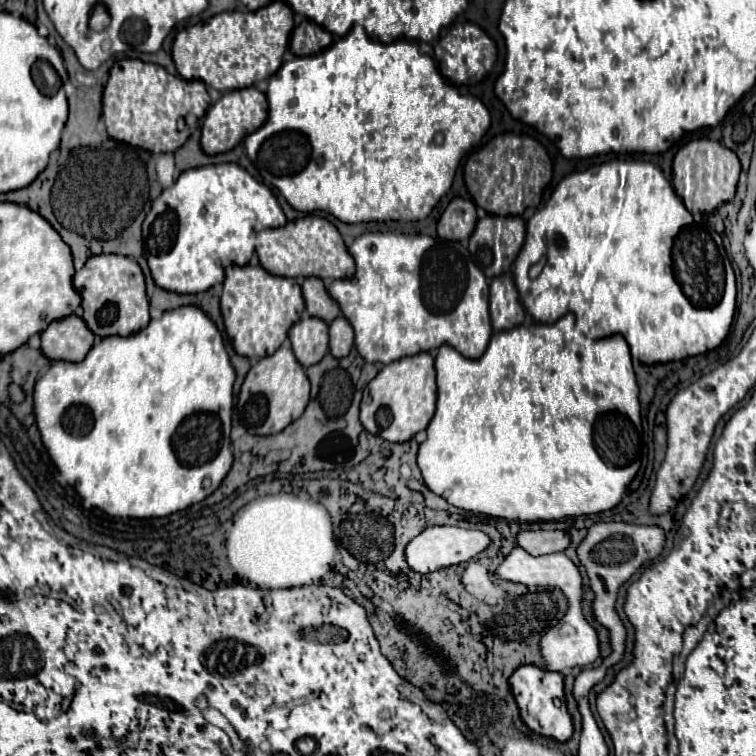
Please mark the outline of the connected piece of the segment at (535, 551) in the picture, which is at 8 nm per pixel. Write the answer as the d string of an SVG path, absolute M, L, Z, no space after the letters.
M525 530L519 534L517 542L529 554L541 556L541 554L551 554L551 552L563 552L571 544L571 536L563 530L553 530L553 532Z

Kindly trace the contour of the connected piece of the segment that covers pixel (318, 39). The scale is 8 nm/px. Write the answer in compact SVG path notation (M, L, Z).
M303 20L291 36L291 52L295 56L311 56L333 44L333 36L311 20Z

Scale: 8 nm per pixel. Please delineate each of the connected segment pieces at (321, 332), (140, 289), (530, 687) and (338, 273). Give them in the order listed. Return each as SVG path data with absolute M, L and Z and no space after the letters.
M303 316L289 332L293 352L303 368L317 364L329 348L329 326L313 316Z
M101 254L91 256L73 278L75 290L81 294L83 320L97 336L131 336L149 324L149 298L145 294L145 278L141 266L127 256Z
M527 664L517 668L509 682L511 682L513 696L519 704L521 718L533 732L555 738L559 742L567 742L573 736L573 718L567 710L567 700L563 692L565 684L563 684L561 672L551 672L551 670L543 670L533 664Z
M303 216L287 222L281 228L269 228L257 234L257 254L261 266L277 276L317 276L317 278L351 278L355 274L355 260L347 252L339 230L323 216Z

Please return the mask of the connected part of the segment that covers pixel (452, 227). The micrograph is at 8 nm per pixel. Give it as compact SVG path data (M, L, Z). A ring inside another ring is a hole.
M455 198L441 214L437 222L437 234L443 240L463 240L471 236L475 222L477 222L475 204L463 198Z

